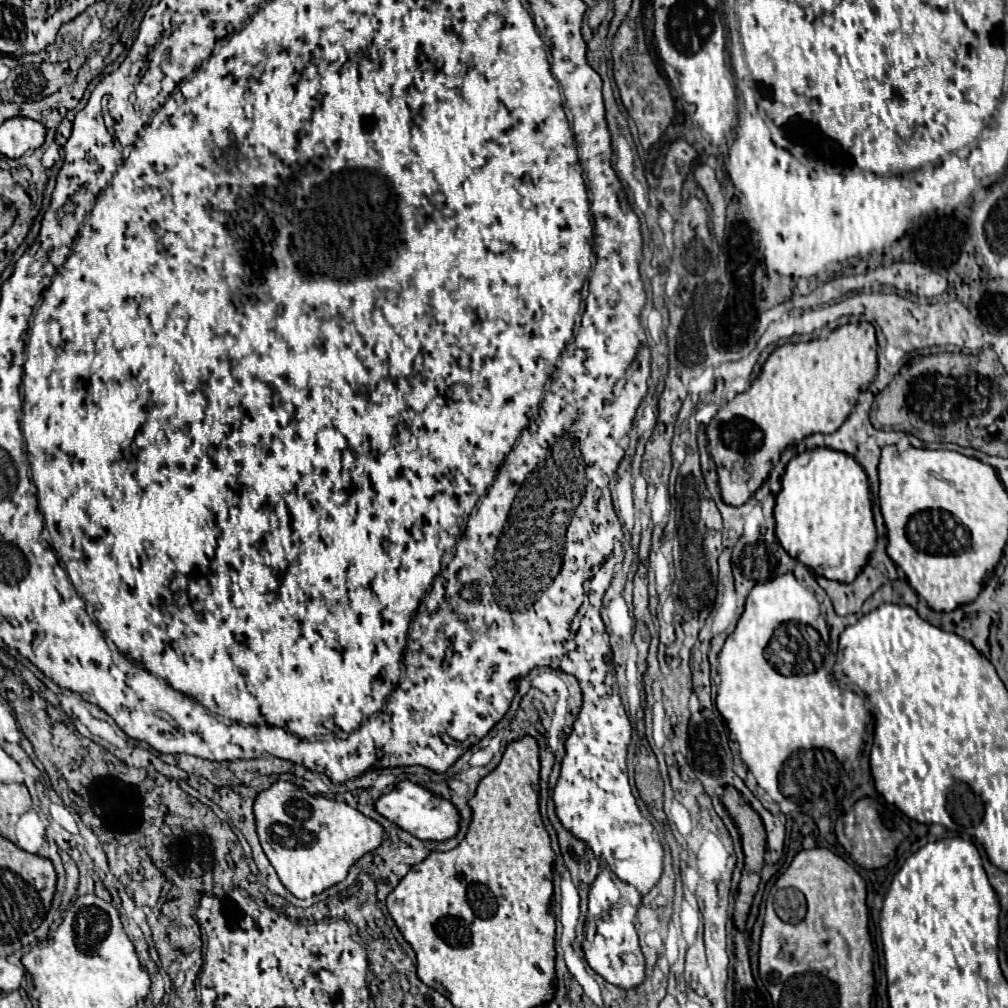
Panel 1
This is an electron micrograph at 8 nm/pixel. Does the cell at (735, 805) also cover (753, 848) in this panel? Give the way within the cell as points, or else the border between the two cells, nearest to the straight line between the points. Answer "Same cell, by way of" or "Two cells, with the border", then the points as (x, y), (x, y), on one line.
Same cell, by way of (747, 825)

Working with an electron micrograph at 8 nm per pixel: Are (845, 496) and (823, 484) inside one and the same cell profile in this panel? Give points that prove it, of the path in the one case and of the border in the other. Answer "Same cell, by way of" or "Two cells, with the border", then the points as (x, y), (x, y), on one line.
Same cell, by way of (831, 495)

